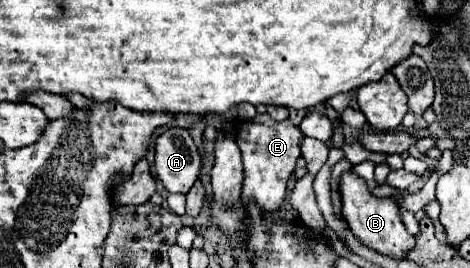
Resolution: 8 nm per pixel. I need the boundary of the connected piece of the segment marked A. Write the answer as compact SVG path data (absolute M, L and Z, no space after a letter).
M170 128L158 136L154 168L168 192L188 194L200 172L200 154L188 130Z

